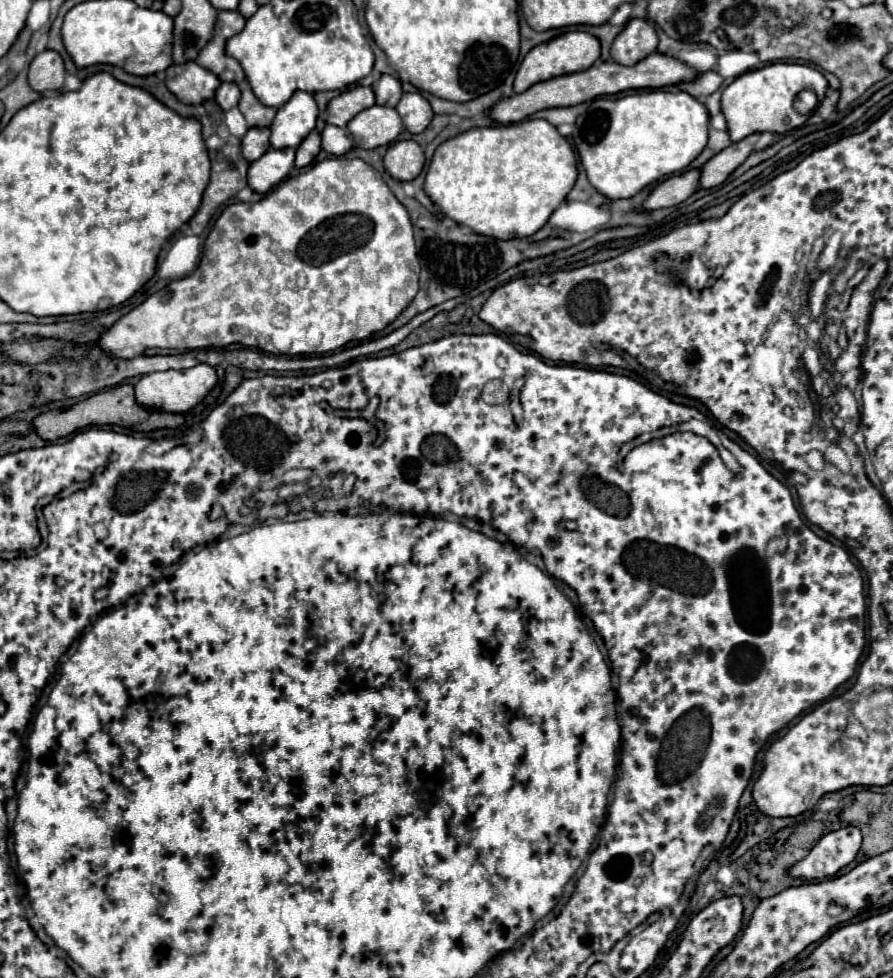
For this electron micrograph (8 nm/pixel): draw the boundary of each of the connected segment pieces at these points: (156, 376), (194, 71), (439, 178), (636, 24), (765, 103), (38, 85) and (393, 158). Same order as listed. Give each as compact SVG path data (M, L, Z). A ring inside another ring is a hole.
M198 364L188 370L166 370L166 372L152 372L142 376L136 382L136 402L144 408L150 410L160 410L160 412L170 412L170 414L180 414L192 410L196 404L200 404L210 390L216 386L218 376L216 370L208 364Z
M186 62L166 70L166 86L180 102L200 106L214 98L220 80L216 74L210 74L210 70L198 66L196 62Z
M524 120L524 122L516 122L516 124L498 124L498 126L488 126L488 128L474 128L474 130L462 132L462 134L458 134L456 138L446 140L444 144L440 144L440 146L436 148L436 152L434 152L434 156L432 156L432 162L430 162L430 168L428 168L428 172L426 172L424 192L430 196L430 200L432 200L434 204L440 206L442 214L446 214L448 218L456 220L458 224L468 226L468 228L472 228L474 232L484 234L484 236L510 240L510 238L526 238L526 236L532 236L534 232L538 232L538 230L548 222L550 214L566 200L566 196L568 196L568 192L572 190L576 178L578 178L578 168L576 168L574 150L572 150L572 146L566 142L566 138L560 136L560 132L556 130L556 126L552 126L552 124L546 122L546 120Z
M630 20L612 44L612 58L622 66L634 66L656 52L658 36L646 20Z
M774 62L758 70L750 70L738 76L730 86L722 92L722 114L728 124L728 134L732 142L740 142L742 138L756 132L772 132L786 134L798 126L802 126L810 116L802 116L794 110L792 102L802 88L812 88L818 94L818 102L824 100L828 82L826 78L806 64L784 64Z
M44 50L38 54L28 70L30 88L36 92L54 92L64 84L64 62L58 52Z
M414 140L392 144L384 156L386 172L400 182L414 180L422 172L424 162L426 162L424 152Z

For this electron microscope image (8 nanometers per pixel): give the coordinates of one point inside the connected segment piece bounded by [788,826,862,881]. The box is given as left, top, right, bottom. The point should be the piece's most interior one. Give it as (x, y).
(835, 850)

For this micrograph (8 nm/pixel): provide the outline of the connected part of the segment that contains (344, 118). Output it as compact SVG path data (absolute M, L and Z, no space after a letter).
M356 86L352 90L342 92L328 104L328 124L346 128L346 124L362 110L374 106L374 92L372 88Z

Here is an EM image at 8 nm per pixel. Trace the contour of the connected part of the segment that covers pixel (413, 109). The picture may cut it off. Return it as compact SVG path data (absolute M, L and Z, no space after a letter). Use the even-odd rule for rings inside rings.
M404 94L402 100L396 106L396 112L400 114L404 126L412 134L420 134L426 130L430 120L434 118L430 102L422 94Z

